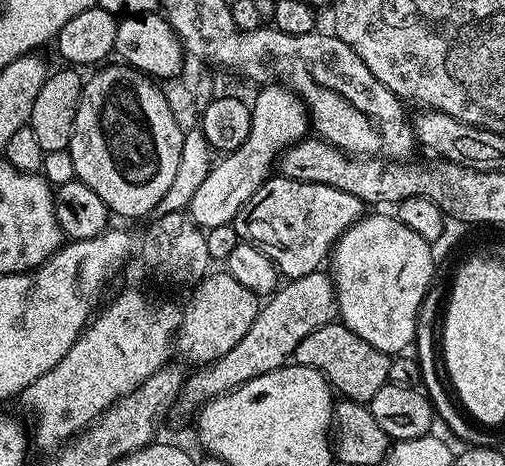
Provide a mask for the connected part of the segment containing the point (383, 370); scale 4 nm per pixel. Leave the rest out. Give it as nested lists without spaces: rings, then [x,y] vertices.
[[[340,323],[324,325],[311,331],[311,335],[307,335],[307,339],[303,339],[299,347],[295,347],[292,360],[296,364],[311,367],[322,373],[329,380],[330,386],[346,401],[368,403],[375,399],[381,388],[390,384],[390,354],[371,347],[367,339],[359,339],[355,331]]]

